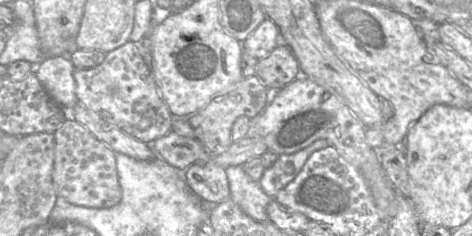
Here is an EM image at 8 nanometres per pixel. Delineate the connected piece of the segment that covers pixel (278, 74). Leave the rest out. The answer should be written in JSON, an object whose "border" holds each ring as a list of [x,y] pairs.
{"border":[[[280,42],[265,58],[258,60],[256,76],[269,89],[283,89],[301,76],[299,63],[290,48]]]}

